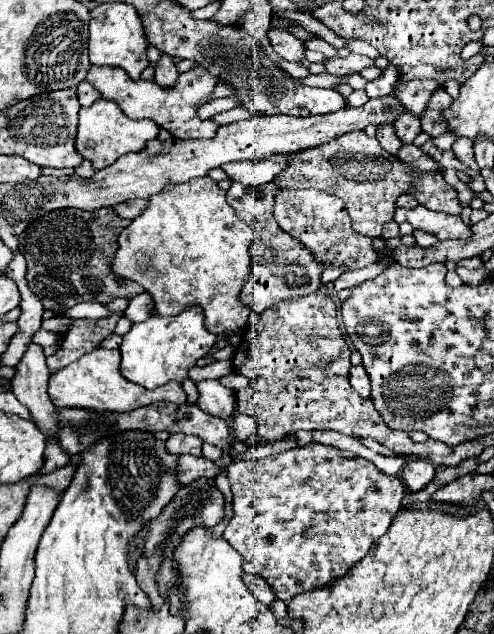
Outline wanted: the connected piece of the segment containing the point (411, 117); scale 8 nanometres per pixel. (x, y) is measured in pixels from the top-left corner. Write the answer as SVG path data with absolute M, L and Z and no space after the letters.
M403 110L397 116L397 120L393 122L393 128L395 128L397 136L401 138L401 142L413 142L413 138L421 132L419 118L415 114L411 114L409 110Z

